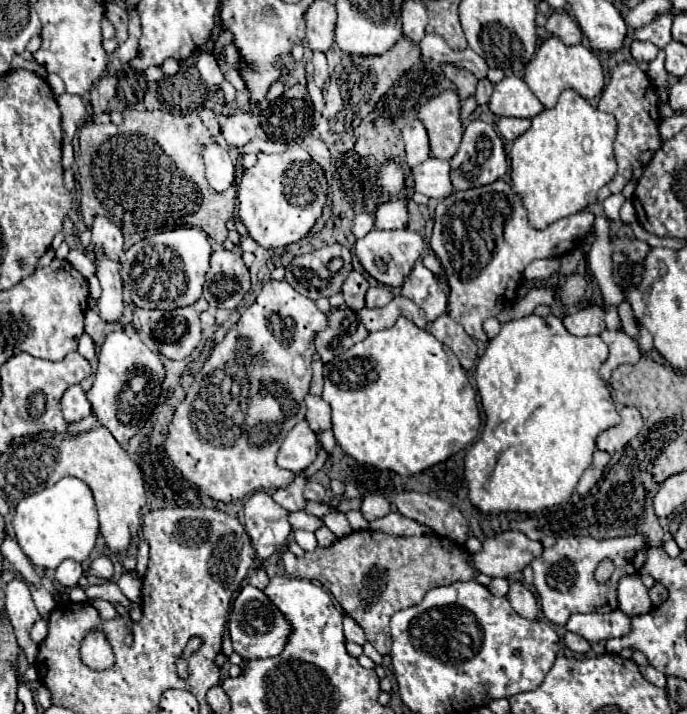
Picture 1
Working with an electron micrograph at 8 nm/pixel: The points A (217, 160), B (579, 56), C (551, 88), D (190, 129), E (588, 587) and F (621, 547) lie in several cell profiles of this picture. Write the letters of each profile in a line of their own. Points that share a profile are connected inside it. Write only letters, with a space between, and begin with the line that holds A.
A
B C
D
E F

